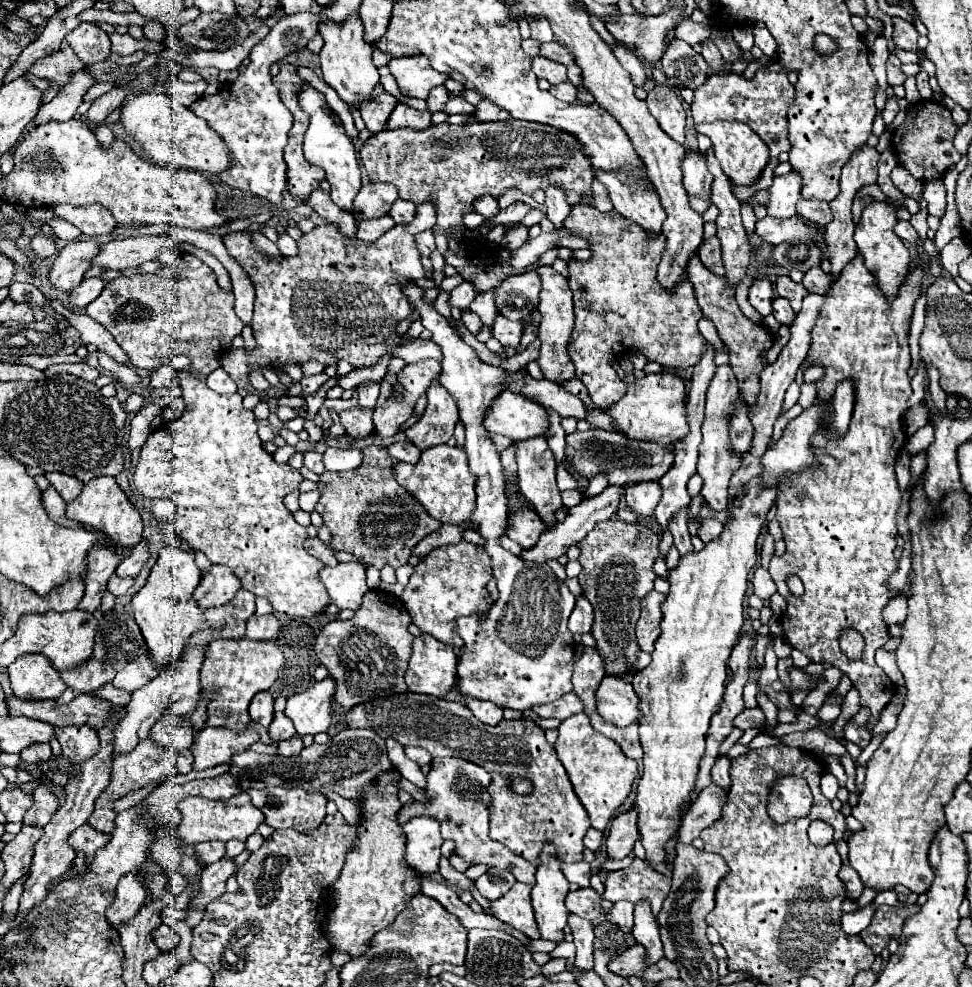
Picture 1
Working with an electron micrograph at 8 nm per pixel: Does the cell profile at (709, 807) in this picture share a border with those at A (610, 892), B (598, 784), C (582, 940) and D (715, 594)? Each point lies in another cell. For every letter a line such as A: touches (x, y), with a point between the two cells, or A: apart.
A: apart
B: apart
C: apart
D: touches (680, 821)

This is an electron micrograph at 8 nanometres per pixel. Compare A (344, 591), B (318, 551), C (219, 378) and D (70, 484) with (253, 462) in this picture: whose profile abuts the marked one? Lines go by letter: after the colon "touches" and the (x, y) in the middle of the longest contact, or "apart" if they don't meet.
A: touches (324, 584)
B: touches (312, 555)
C: touches (216, 391)
D: apart

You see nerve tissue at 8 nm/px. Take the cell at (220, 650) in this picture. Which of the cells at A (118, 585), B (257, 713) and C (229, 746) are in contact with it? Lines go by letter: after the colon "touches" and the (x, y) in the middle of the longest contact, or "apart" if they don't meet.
A: apart
B: touches (250, 702)
C: touches (227, 727)

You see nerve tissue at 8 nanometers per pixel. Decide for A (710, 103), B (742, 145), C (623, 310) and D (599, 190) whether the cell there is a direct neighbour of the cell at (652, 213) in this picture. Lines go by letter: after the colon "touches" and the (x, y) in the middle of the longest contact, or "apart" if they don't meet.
A: apart
B: apart
C: touches (636, 223)
D: touches (607, 190)

